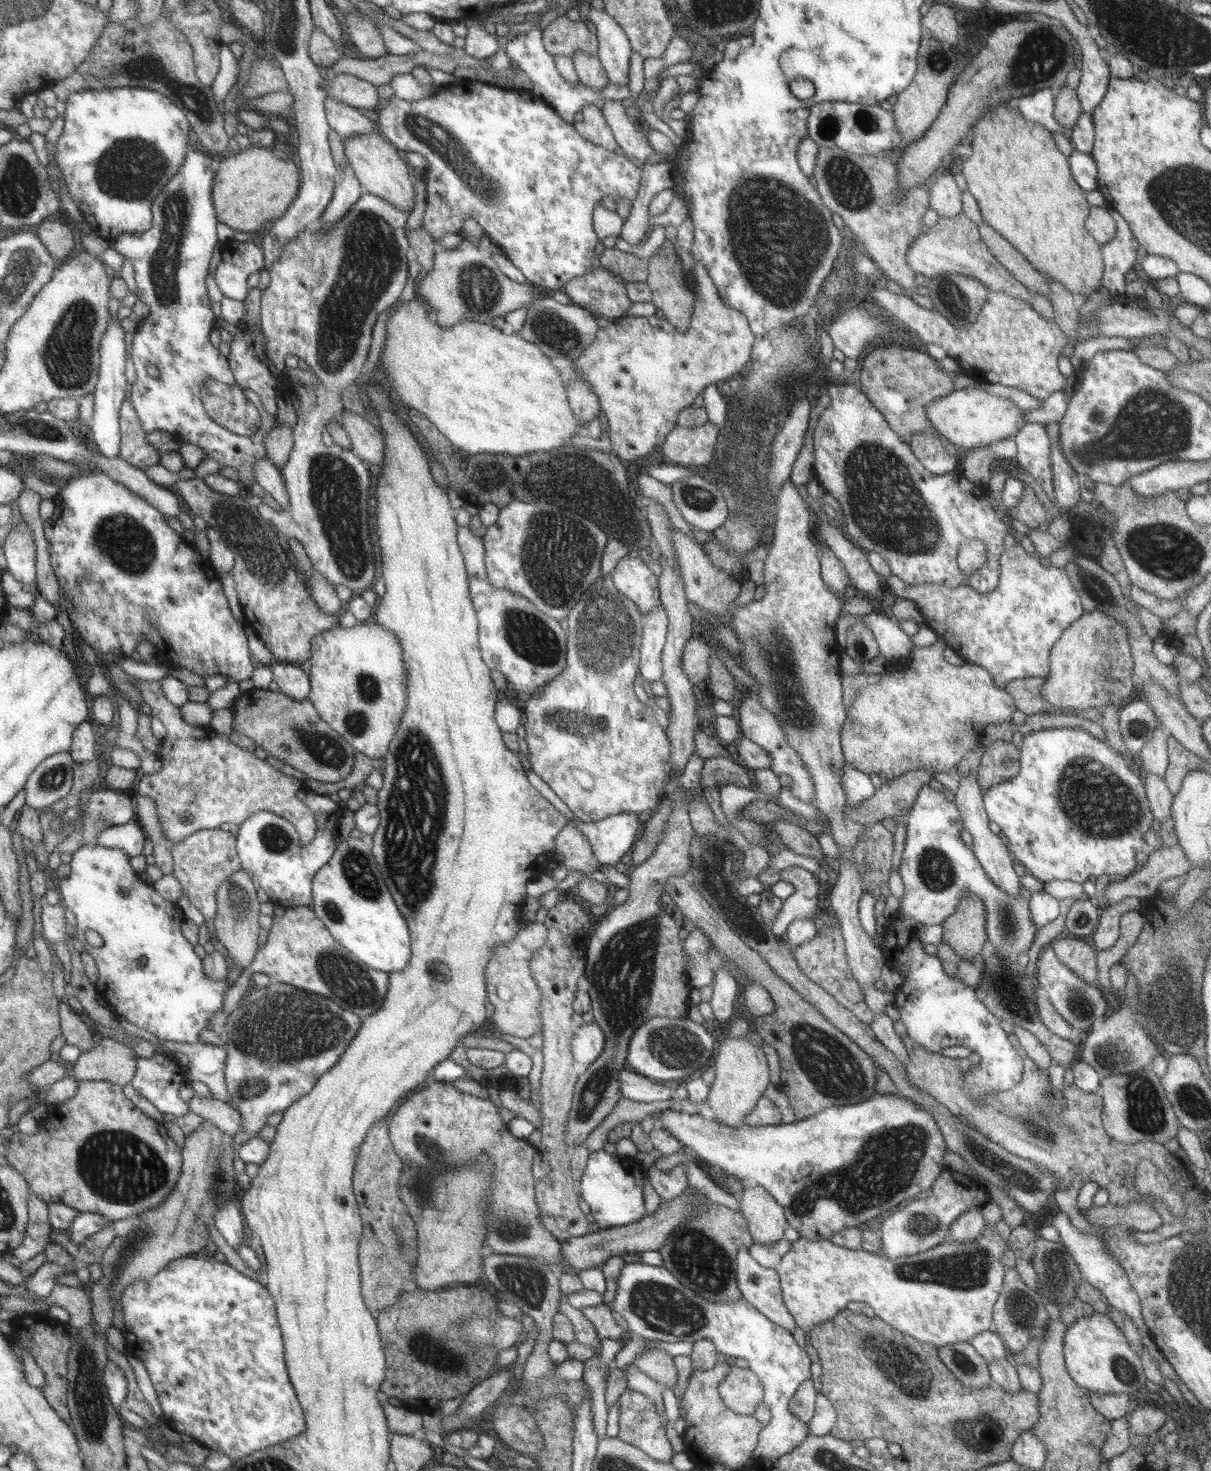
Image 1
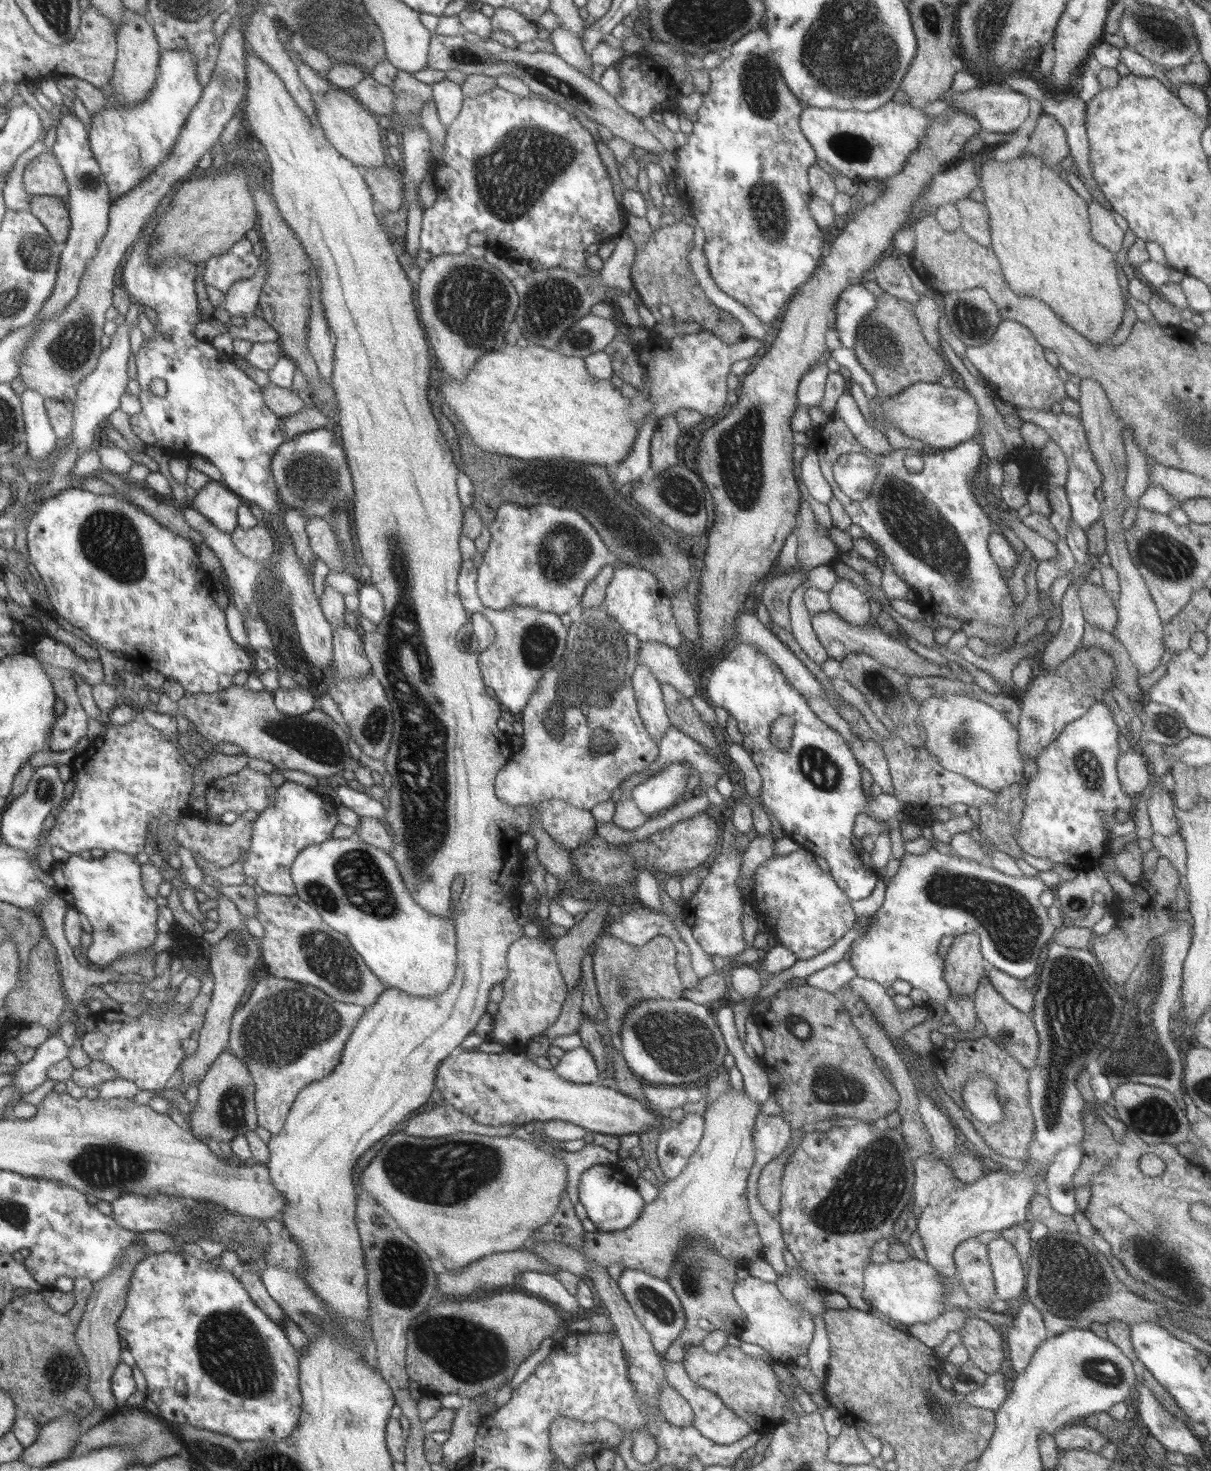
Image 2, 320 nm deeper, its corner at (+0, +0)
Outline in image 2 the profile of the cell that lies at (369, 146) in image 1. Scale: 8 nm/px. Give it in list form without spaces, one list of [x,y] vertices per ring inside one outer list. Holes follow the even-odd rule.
[[[330,87],[326,94],[315,96],[317,101],[317,119],[324,131],[325,138],[330,145],[341,154],[352,161],[352,164],[360,165],[364,168],[372,168],[384,164],[384,146],[382,146],[382,134],[386,131],[376,120],[374,113],[362,108],[362,102],[354,95],[350,96],[348,90]]]

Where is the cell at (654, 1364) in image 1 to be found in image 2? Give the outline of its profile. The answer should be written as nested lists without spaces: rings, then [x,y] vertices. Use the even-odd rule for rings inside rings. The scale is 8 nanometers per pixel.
[[[670,1385],[661,1386],[659,1392],[659,1410],[665,1420],[674,1427],[685,1428],[694,1423],[694,1414],[690,1403]]]

